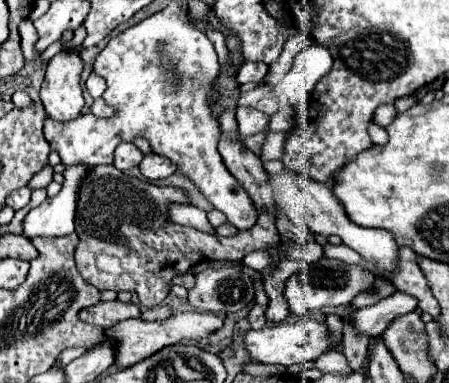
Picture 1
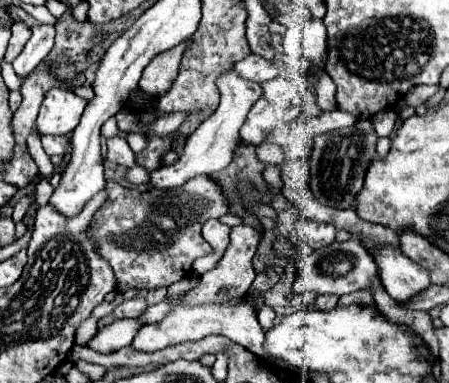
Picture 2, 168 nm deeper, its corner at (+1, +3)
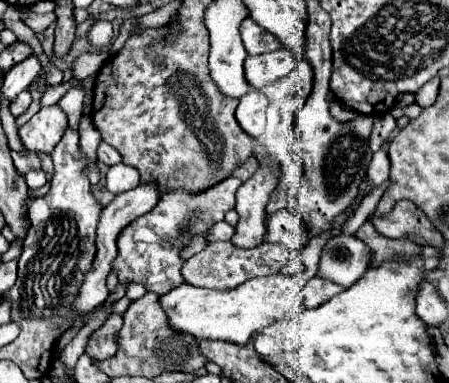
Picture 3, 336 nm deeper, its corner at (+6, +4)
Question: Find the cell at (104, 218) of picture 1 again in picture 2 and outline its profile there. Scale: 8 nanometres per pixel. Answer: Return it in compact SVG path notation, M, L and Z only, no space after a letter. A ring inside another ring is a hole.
M208 175L192 177L172 189L150 189L150 201L148 193L124 187L114 179L106 181L104 191L108 199L94 213L88 237L96 243L100 257L110 263L120 293L128 289L156 291L186 277L194 259L212 253L208 241L200 235L202 223L228 213L220 187ZM152 217L168 217L168 225L156 225Z

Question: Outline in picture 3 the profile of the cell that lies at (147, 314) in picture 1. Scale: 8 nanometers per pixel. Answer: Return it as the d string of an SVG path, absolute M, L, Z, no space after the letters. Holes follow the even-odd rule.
M257 154L257 172L237 190L237 212L241 216L235 226L233 244L239 248L255 248L265 236L265 206L277 186L277 168L269 164L267 154Z

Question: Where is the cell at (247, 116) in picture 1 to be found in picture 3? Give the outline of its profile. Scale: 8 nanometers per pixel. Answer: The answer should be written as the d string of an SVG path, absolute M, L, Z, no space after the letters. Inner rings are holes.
M249 90L239 98L239 106L235 110L235 118L239 126L253 138L259 138L265 130L265 112L267 112L267 96L259 90Z

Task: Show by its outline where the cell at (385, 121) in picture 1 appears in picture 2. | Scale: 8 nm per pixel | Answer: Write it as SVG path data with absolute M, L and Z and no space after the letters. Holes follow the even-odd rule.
M388 111L388 113L376 113L370 121L372 121L372 125L374 125L374 131L376 131L380 137L388 137L388 135L394 131L394 127L396 127L398 117L396 117L394 111Z

